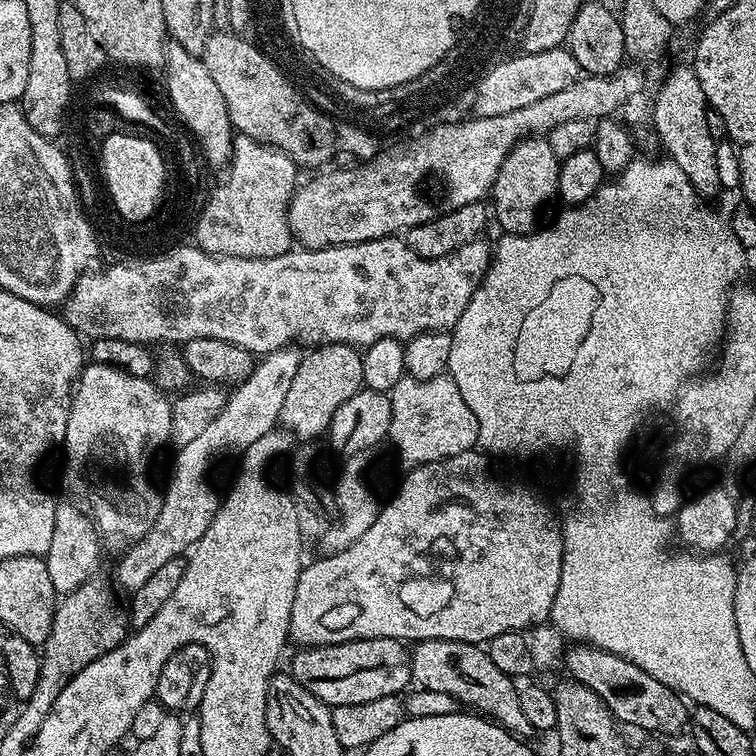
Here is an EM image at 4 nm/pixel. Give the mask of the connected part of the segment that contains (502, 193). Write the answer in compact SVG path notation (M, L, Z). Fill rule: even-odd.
M530 136L517 142L514 150L506 154L506 162L502 162L502 170L498 170L498 178L494 178L494 186L490 193L490 208L494 220L504 227L509 236L526 236L537 231L536 219L544 208L544 203L551 196L557 195L558 170L561 159L556 157L546 138Z

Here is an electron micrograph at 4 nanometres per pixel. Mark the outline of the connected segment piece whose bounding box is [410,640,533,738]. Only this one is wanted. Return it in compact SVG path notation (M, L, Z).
M421 640L411 645L410 659L412 661L412 678L419 687L442 690L446 694L450 694L465 709L481 714L489 720L495 720L500 727L521 738L533 735L530 722L526 722L526 717L522 715L522 709L518 703L520 688L517 681L511 676L502 674L502 670L498 670L498 666L494 666L494 662L490 662L487 651L481 645L467 644L461 640Z

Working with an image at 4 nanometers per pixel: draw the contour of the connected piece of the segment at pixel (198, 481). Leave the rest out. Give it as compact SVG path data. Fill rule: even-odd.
M296 346L261 355L252 373L227 393L222 414L218 414L218 418L214 418L214 422L210 422L210 426L206 426L206 431L198 434L198 438L175 449L172 477L168 480L168 489L163 489L162 510L158 510L154 526L121 555L125 556L116 570L116 580L125 588L125 593L136 592L138 586L143 586L165 562L179 560L191 553L202 534L210 530L210 522L214 522L222 499L221 493L216 493L212 485L212 471L216 463L231 452L241 451L242 440L240 444L236 436L255 438L270 434L270 430L280 424L282 402L286 402L286 394L300 365L301 355L301 349Z

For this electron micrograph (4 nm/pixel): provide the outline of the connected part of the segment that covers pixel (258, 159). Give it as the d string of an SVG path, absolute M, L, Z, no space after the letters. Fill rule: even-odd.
M237 135L232 142L232 159L226 165L226 171L223 173L224 181L217 186L210 195L203 201L203 208L195 219L194 230L196 230L195 247L200 248L204 252L209 252L211 256L237 256L238 258L274 258L286 254L294 244L294 237L288 228L288 203L292 201L292 193L298 186L296 180L296 172L298 173L298 165L290 159L285 152L277 148L264 144L261 140L255 140L249 136Z

